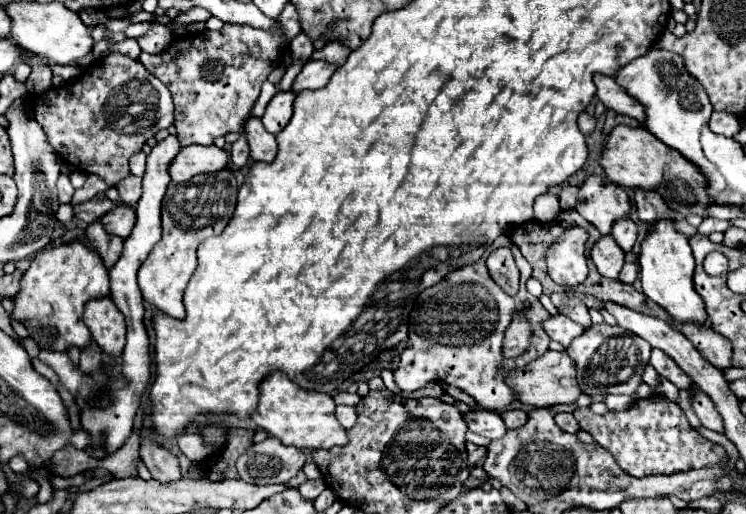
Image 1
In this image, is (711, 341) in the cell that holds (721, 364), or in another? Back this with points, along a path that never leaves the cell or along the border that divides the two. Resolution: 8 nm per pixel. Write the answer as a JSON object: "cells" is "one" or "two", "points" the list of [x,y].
{"cells":"one","points":[[721,360]]}

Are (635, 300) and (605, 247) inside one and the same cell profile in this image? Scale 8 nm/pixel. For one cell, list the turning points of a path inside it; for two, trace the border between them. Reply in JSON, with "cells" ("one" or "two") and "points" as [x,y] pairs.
{"cells":"two","points":[[594,263],[596,265],[596,268],[598,269],[598,272],[600,272],[602,276],[605,276],[606,278],[612,280],[619,280]]}

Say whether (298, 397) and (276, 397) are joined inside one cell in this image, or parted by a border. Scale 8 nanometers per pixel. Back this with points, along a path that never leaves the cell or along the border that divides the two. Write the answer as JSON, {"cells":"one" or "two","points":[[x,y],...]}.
{"cells":"one","points":[[285,409]]}

